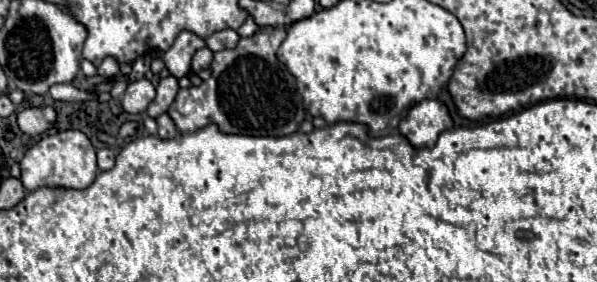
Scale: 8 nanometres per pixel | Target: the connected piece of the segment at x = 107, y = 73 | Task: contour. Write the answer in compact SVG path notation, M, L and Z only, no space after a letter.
M110 56L104 58L102 64L98 66L98 74L104 76L104 78L112 78L112 76L116 76L118 70L120 70L120 64L116 62L116 58L110 58Z

